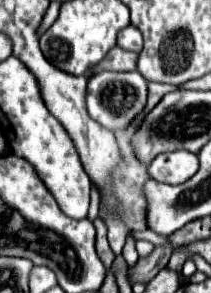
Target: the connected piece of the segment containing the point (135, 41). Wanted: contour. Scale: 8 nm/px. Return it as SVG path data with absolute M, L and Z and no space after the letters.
M128 25L126 29L122 29L122 31L118 33L118 45L120 45L122 49L140 53L140 51L142 51L142 33L140 33L140 29L136 29L134 25Z

